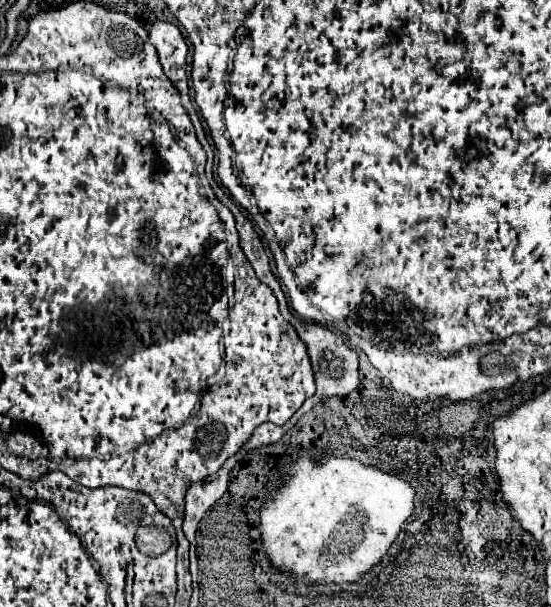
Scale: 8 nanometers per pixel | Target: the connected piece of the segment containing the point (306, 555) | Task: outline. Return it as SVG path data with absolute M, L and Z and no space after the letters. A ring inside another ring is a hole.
M304 449L296 459L280 465L280 471L284 471L282 483L274 495L264 499L264 507L260 511L262 519L256 529L260 531L260 543L270 565L298 583L328 585L358 581L388 553L402 529L402 523L414 513L414 487L408 485L408 481L354 457L334 455L328 451L316 459L310 449Z

